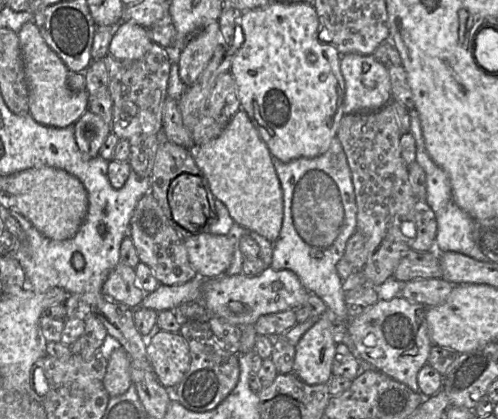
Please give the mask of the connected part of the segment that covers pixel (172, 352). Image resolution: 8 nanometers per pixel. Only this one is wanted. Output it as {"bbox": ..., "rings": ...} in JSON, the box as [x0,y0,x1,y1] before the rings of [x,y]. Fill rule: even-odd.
{"bbox":[147,329,190,390],"rings":[[[156,329],[147,339],[147,354],[159,383],[173,390],[190,366],[189,346],[179,333]]]}

